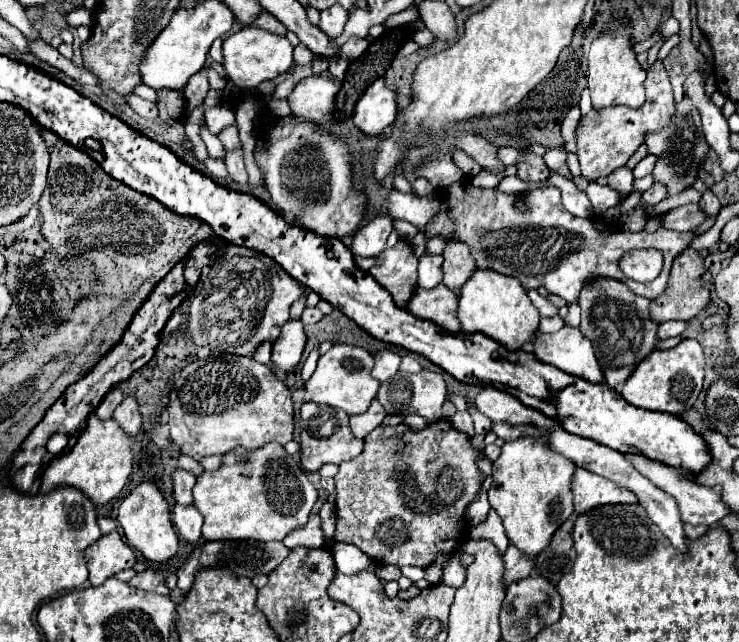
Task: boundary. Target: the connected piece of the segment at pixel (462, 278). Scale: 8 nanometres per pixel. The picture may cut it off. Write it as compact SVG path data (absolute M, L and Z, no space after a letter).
M448 242L444 248L444 284L458 294L458 288L466 284L466 280L476 270L470 250L462 242Z

